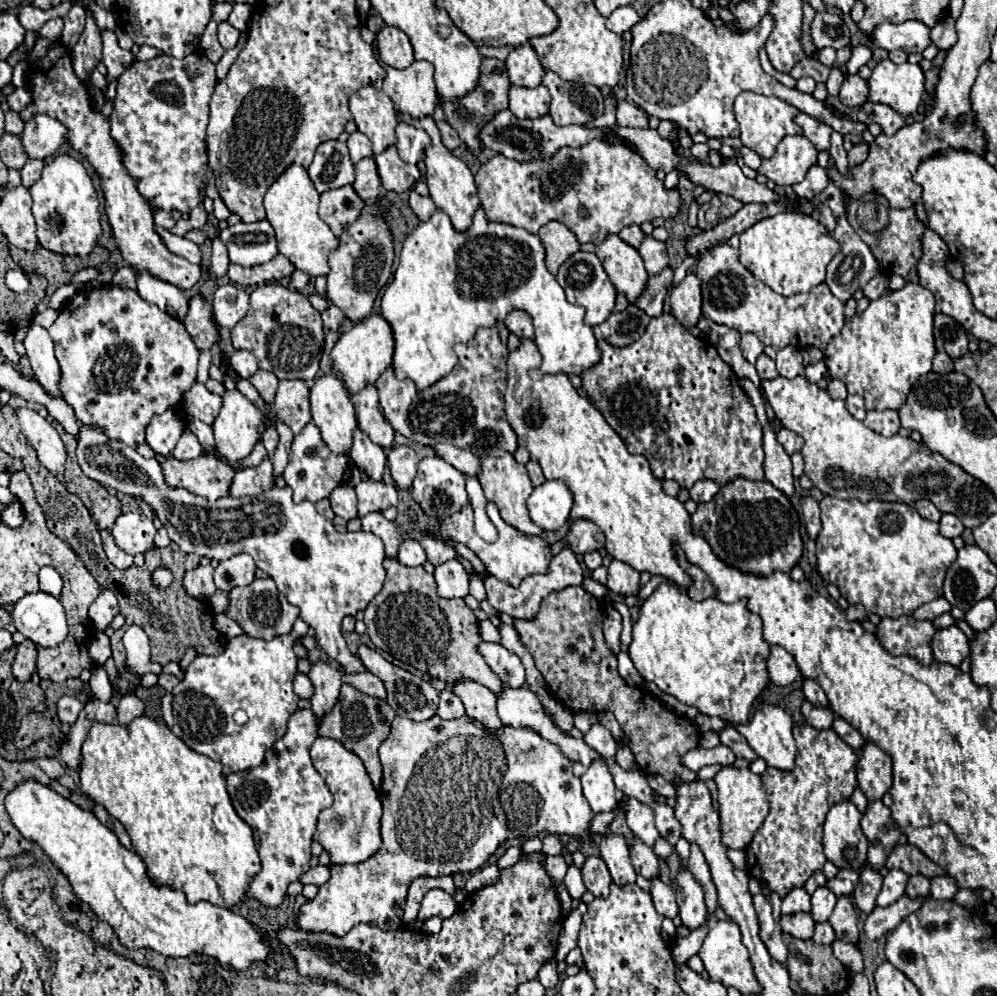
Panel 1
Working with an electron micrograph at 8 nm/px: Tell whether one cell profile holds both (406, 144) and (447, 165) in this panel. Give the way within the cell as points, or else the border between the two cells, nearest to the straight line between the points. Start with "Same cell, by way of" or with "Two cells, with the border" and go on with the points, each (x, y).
Two cells, with the border (401, 119), (404, 122), (411, 123), (412, 126), (424, 129), (431, 138), (431, 146), (427, 147), (427, 150), (425, 151), (425, 156), (422, 165)

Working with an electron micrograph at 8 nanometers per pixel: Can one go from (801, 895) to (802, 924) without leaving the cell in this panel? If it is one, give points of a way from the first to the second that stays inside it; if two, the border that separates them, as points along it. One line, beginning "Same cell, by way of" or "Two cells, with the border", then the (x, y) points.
Two cells, with the border (781, 914), (792, 915), (793, 913), (798, 912), (811, 912)

